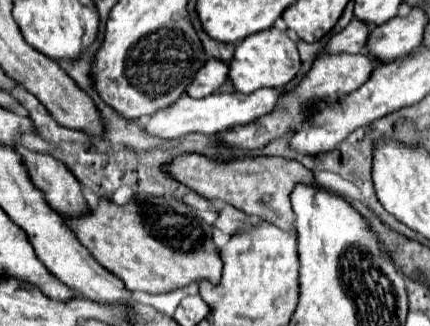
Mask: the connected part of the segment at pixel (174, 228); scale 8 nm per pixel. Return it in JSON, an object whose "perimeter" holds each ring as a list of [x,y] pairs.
{"perimeter":[[[101,197],[97,209],[77,217],[63,217],[63,223],[93,253],[95,261],[117,275],[129,291],[157,295],[185,287],[191,281],[209,279],[219,283],[221,279],[223,263],[211,241],[211,227],[181,201],[133,197],[129,203],[117,205],[113,199]]]}

